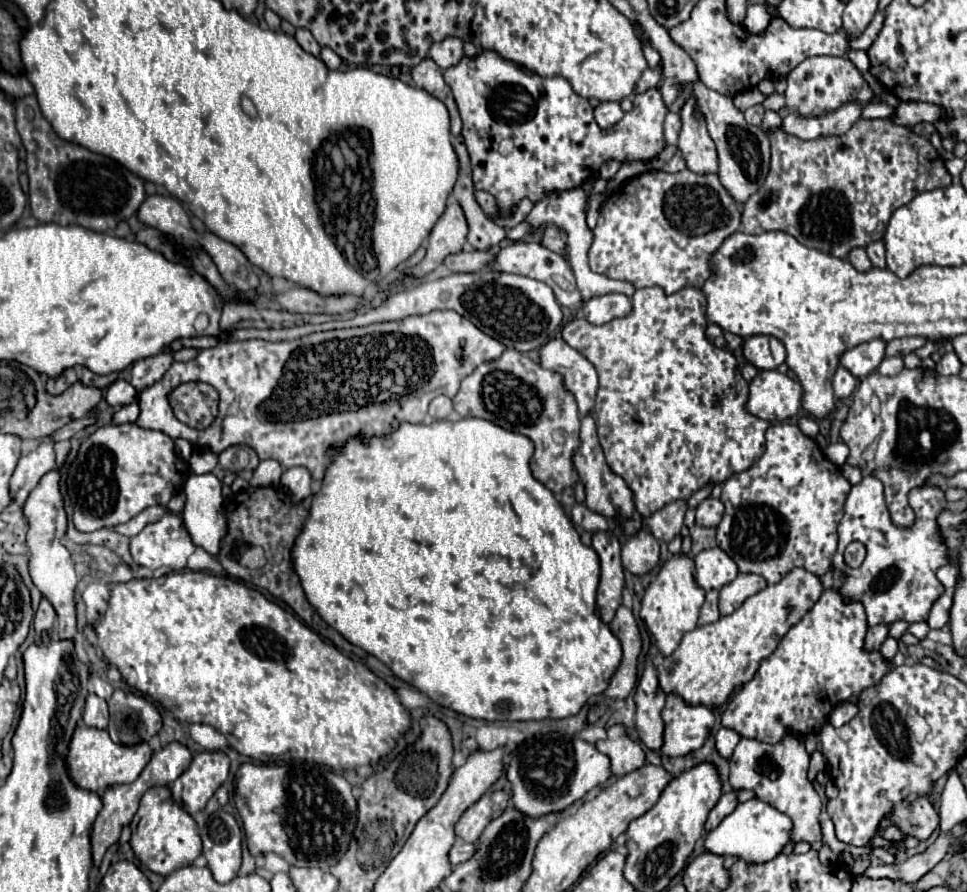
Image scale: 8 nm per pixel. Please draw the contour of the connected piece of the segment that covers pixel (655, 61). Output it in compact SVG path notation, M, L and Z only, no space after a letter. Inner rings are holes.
M647 41L643 43L643 53L645 53L645 59L647 59L647 63L649 63L649 67L651 67L651 69L661 67L661 55L659 55L659 51L657 51L657 49L653 49Z

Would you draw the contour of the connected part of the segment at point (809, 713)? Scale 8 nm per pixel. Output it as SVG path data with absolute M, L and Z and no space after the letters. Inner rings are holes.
M837 587L825 589L819 601L807 611L807 615L781 639L773 655L761 661L755 677L741 685L733 699L727 703L721 715L723 727L737 731L741 737L759 739L763 743L783 741L787 733L797 737L817 735L829 723L829 715L835 705L845 701L857 705L861 691L865 691L869 685L877 685L877 681L881 681L881 677L885 677L885 673L891 669L891 661L887 661L881 651L865 649L867 629L869 625L865 621L865 609L859 601L845 601Z

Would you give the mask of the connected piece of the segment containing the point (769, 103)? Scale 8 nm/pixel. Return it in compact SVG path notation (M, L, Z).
M771 93L771 95L763 101L763 107L765 107L765 109L773 109L773 111L781 111L781 109L787 107L787 105L785 105L785 97L779 95L779 93Z

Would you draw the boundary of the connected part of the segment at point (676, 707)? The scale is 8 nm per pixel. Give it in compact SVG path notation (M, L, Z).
M675 693L667 695L663 709L665 743L659 753L669 757L683 757L705 743L707 733L713 727L713 711L707 705L689 705Z

